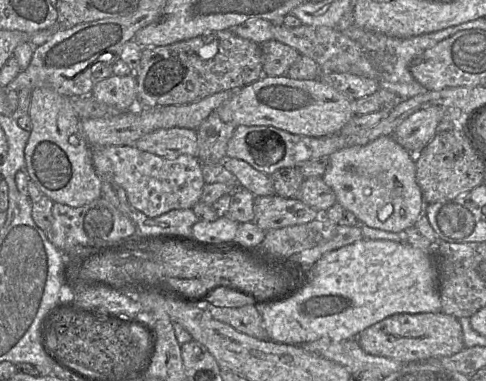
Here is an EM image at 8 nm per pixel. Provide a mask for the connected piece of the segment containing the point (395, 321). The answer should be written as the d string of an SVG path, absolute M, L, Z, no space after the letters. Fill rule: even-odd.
M442 311L437 313L391 315L360 332L356 340L362 349L403 363L426 361L452 356L464 348L459 319Z

